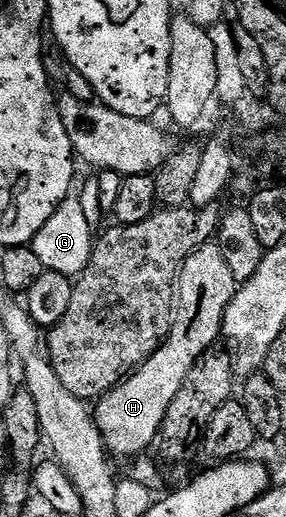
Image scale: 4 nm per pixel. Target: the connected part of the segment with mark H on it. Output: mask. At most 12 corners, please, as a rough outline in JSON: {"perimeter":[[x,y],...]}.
{"perimeter":[[215,242],[182,265],[172,328],[95,404],[113,456],[157,442],[236,295]]}

